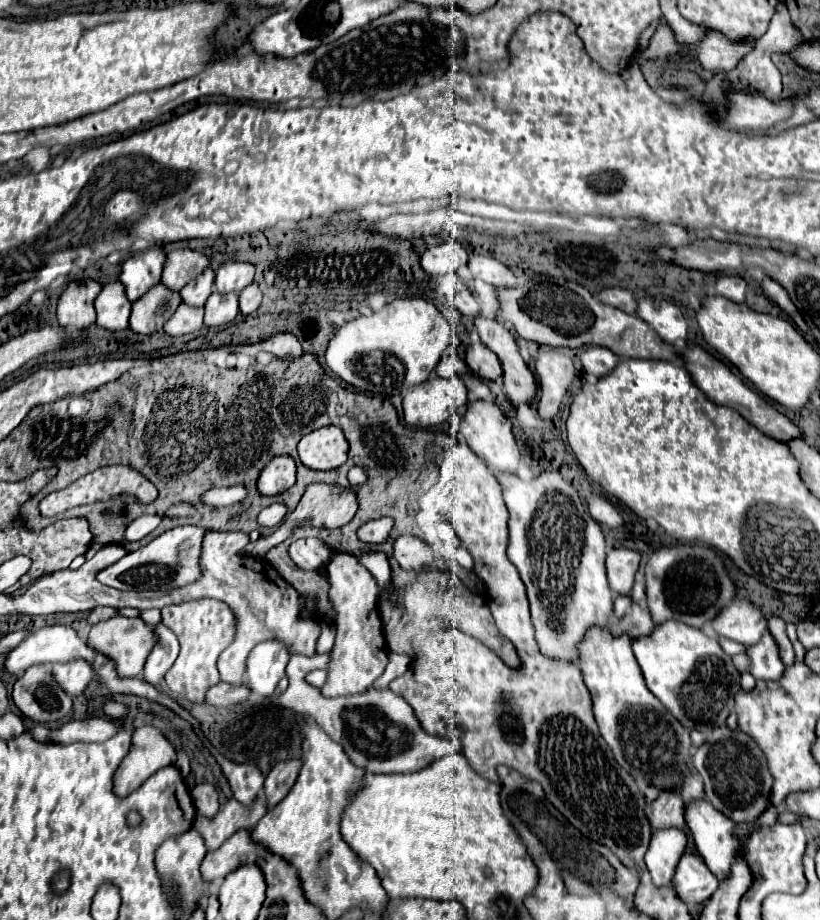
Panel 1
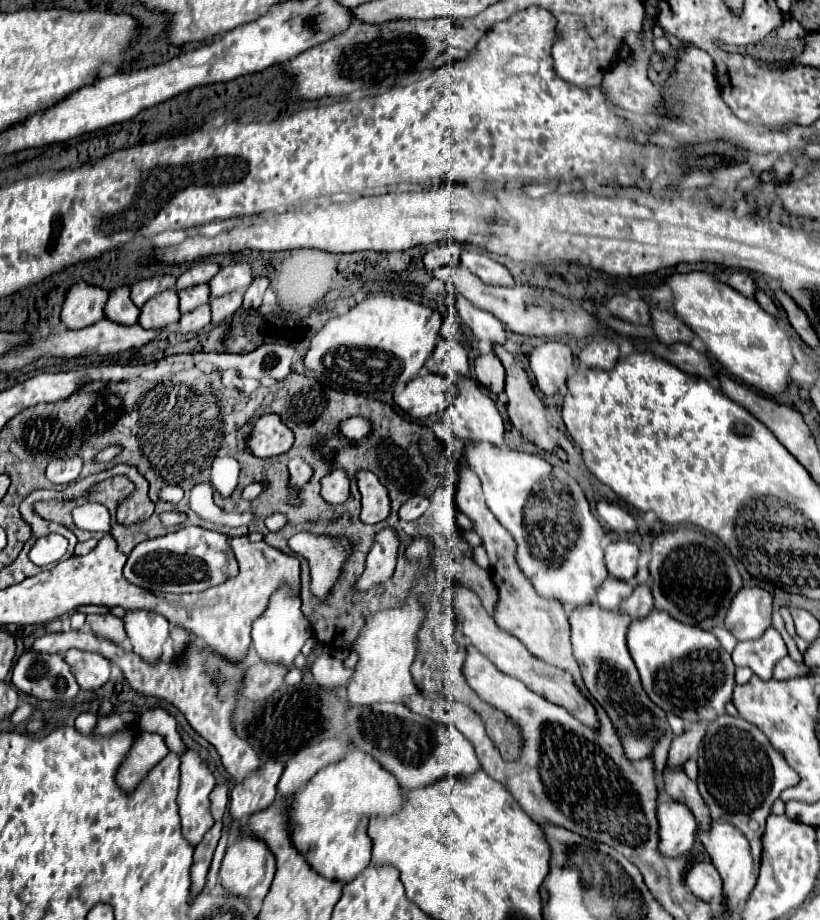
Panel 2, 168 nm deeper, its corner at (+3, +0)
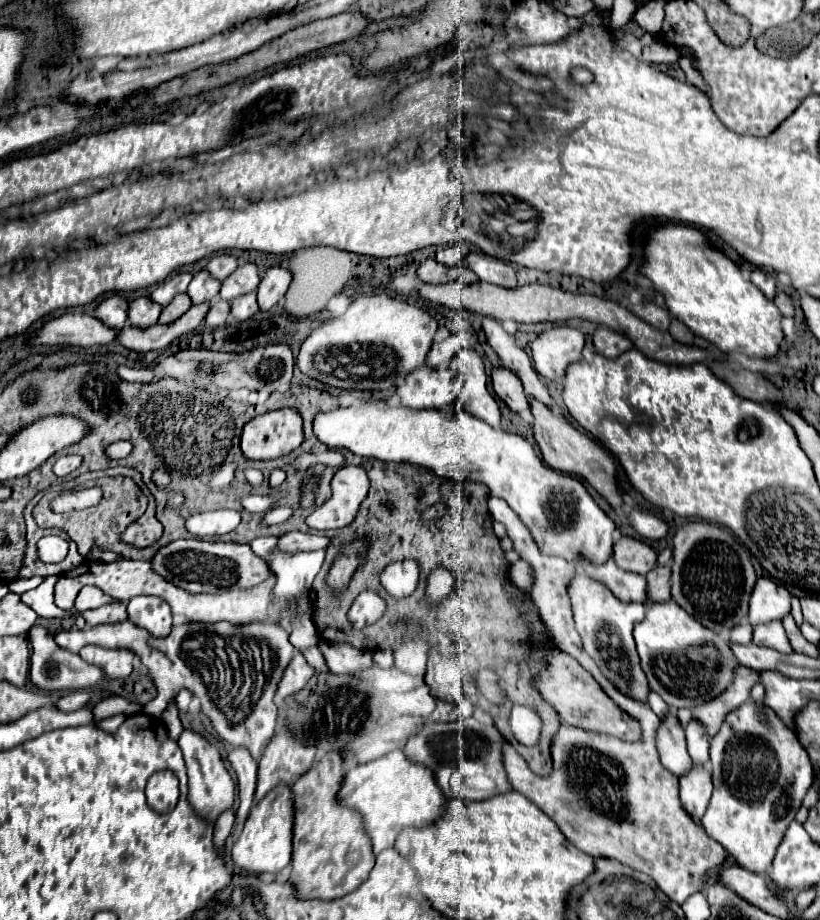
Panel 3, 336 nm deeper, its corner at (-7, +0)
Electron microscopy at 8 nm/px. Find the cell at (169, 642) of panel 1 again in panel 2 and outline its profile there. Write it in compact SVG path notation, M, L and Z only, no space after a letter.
M125 611L125 631L131 649L153 663L163 655L163 643L169 635L169 621L153 611Z

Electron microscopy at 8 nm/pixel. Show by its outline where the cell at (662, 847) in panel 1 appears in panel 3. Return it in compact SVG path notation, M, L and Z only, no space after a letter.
M693 765L691 775L679 779L681 805L695 821L701 821L701 817L705 815L711 799L711 791L713 791L713 785L711 785L709 767Z

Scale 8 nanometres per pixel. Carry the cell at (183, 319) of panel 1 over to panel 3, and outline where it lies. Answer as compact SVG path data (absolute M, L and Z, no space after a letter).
M215 299L215 303L211 303L211 307L209 307L209 311L203 319L203 325L209 327L209 329L215 329L215 327L225 325L227 317L229 317L229 303L221 301L221 299Z

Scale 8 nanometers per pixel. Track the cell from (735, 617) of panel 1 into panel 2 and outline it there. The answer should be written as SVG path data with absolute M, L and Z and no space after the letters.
M743 587L731 601L725 627L739 639L757 639L771 627L773 595L763 587Z

